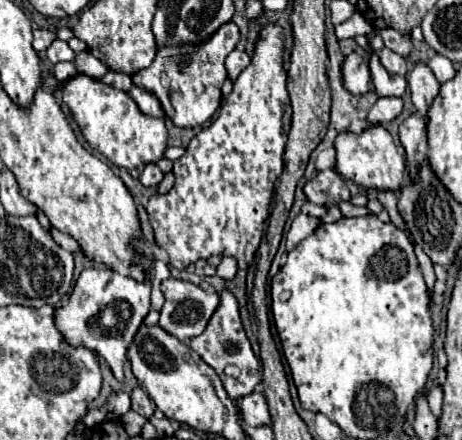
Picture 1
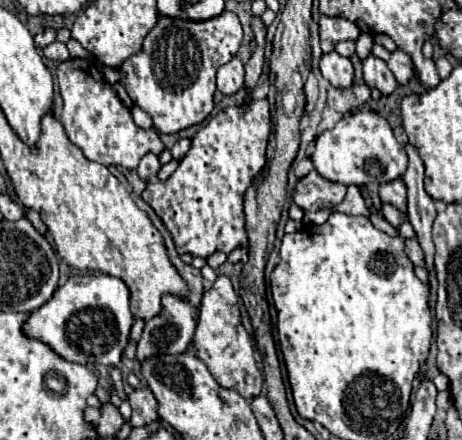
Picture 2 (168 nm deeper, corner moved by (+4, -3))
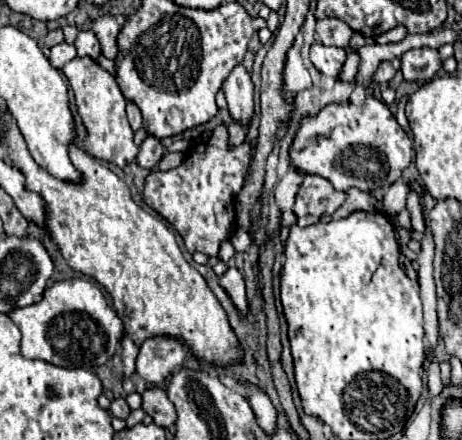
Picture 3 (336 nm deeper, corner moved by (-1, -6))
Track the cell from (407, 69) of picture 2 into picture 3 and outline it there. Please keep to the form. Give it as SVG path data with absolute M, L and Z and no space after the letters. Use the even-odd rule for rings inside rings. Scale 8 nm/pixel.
M412 48L402 56L402 74L406 80L428 82L440 68L442 62L434 48Z

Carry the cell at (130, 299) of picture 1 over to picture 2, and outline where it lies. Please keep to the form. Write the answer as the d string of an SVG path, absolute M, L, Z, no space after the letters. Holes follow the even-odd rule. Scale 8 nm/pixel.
M87 273L71 277L53 297L33 311L25 323L25 333L47 343L57 355L83 365L119 365L129 343L133 325L129 287L105 273Z

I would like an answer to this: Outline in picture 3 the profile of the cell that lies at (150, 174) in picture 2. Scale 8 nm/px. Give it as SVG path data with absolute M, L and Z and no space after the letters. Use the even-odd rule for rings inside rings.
M146 136L146 140L144 140L142 146L140 146L140 152L138 152L138 156L136 156L136 162L138 162L142 168L152 170L152 168L156 168L156 164L160 162L162 154L164 154L164 146L160 144L160 140L154 138L154 136Z

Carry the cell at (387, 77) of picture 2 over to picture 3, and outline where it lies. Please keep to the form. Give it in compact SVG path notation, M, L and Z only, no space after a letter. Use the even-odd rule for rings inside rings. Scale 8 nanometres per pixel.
M382 62L382 64L378 66L376 74L374 74L374 82L378 82L378 84L390 82L390 80L394 78L394 74L396 74L396 70L392 68L392 64L390 64L390 62Z

